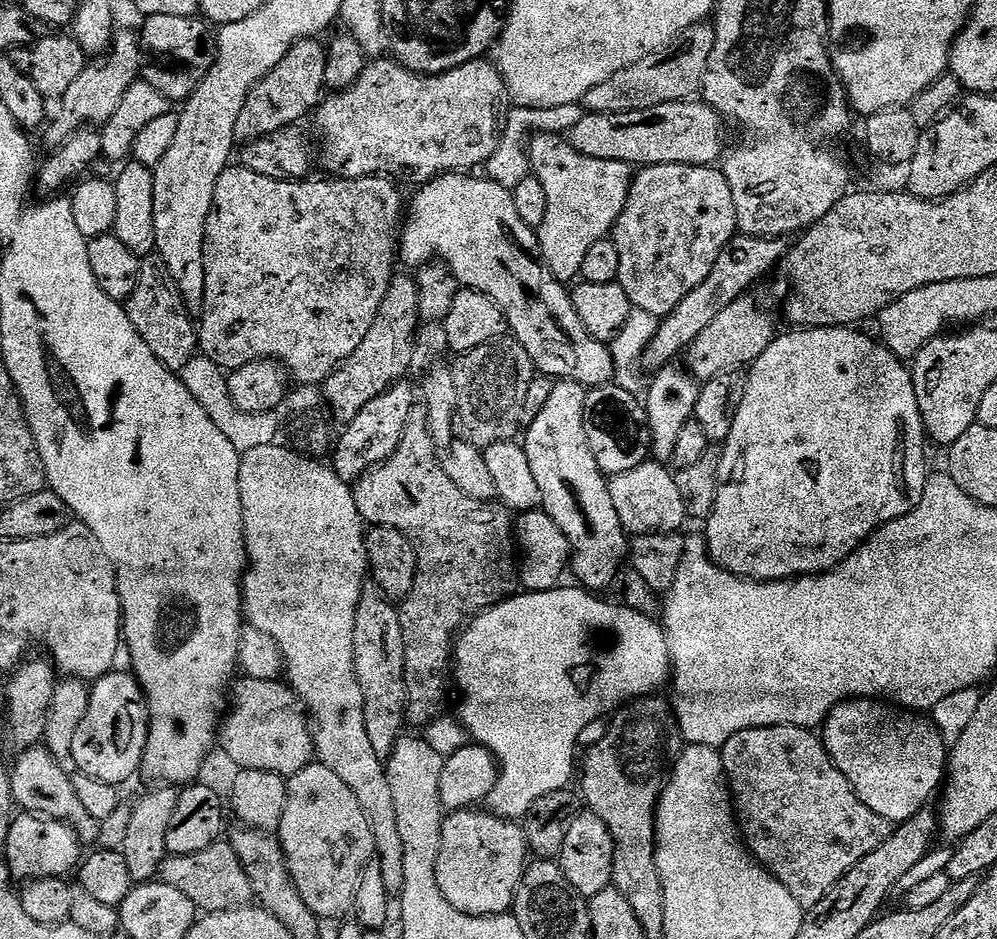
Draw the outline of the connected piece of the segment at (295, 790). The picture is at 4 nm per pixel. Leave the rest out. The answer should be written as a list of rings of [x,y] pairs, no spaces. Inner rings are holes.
[[[313,762],[287,777],[288,797],[286,810],[282,814],[282,822],[278,829],[278,839],[284,848],[284,857],[292,875],[298,894],[302,894],[302,902],[310,906],[310,910],[321,921],[336,920],[340,922],[344,916],[356,907],[356,895],[362,874],[366,866],[373,863],[376,854],[376,839],[372,833],[370,822],[358,802],[354,798],[354,790],[334,774],[326,765]]]

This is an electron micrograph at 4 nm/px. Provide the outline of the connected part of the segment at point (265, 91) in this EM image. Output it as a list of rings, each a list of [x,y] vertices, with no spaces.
[[[319,39],[299,40],[292,49],[286,54],[286,58],[282,58],[282,62],[278,62],[278,66],[274,66],[274,70],[270,70],[263,78],[255,84],[250,90],[250,94],[246,98],[246,102],[242,106],[242,114],[238,114],[238,126],[236,127],[236,139],[240,142],[257,140],[263,136],[269,136],[275,132],[283,132],[286,128],[299,125],[299,120],[304,115],[315,113],[316,109],[322,103],[322,97],[325,95],[326,89],[326,58],[328,53],[323,43],[319,44]]]

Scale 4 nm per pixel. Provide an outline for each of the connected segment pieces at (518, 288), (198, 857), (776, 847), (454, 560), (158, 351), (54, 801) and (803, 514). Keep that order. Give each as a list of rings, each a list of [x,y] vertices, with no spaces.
[[[445,174],[437,176],[436,179],[421,183],[420,189],[416,192],[416,197],[412,200],[412,209],[407,209],[406,223],[403,225],[402,231],[398,236],[398,256],[401,261],[404,260],[409,264],[409,269],[416,270],[421,266],[429,263],[433,257],[439,258],[443,263],[448,265],[448,268],[456,275],[457,280],[465,288],[472,288],[475,292],[481,292],[491,298],[504,314],[507,327],[512,328],[511,335],[524,347],[526,354],[530,354],[530,358],[536,363],[537,373],[551,376],[557,381],[573,380],[585,386],[599,386],[609,383],[613,379],[614,369],[612,366],[612,350],[605,341],[596,340],[582,326],[582,318],[578,318],[578,314],[572,305],[572,297],[569,289],[560,281],[554,278],[554,274],[550,274],[550,270],[544,265],[541,260],[540,237],[530,226],[526,226],[526,222],[522,222],[522,218],[518,218],[518,209],[514,207],[514,198],[511,191],[502,186],[498,186],[492,180],[485,178],[480,174]]]
[[[217,842],[206,850],[198,850],[198,854],[165,856],[159,879],[174,886],[174,890],[182,890],[182,894],[186,894],[186,898],[190,898],[190,902],[204,914],[229,912],[232,907],[247,905],[253,899],[250,878],[246,878],[246,870],[242,870],[242,862],[238,862],[228,842]]]
[[[770,726],[736,732],[719,749],[734,797],[736,819],[741,837],[753,856],[782,882],[790,894],[807,910],[818,906],[826,894],[866,854],[870,854],[890,835],[889,821],[883,820],[858,798],[854,786],[838,770],[824,749],[823,739],[811,728]]]
[[[413,407],[402,442],[389,460],[355,481],[352,494],[360,515],[369,525],[396,528],[416,551],[416,577],[410,594],[399,605],[404,639],[404,681],[408,699],[407,723],[427,726],[445,715],[444,703],[450,688],[450,653],[458,633],[469,618],[502,603],[518,588],[518,548],[514,543],[514,516],[499,502],[466,498],[442,470],[436,459],[432,431],[428,429],[428,410]]]
[[[159,254],[143,257],[138,270],[138,286],[126,302],[128,317],[134,330],[150,346],[150,350],[167,368],[179,370],[198,352],[198,328],[193,313],[184,304],[178,282],[170,278],[170,270]]]
[[[43,746],[25,748],[17,756],[20,757],[17,758],[16,764],[14,760],[10,768],[15,807],[28,814],[39,814],[50,820],[61,820],[72,827],[81,845],[95,845],[100,839],[101,821],[86,814],[82,802],[78,802],[78,796],[72,789],[72,776],[60,769],[61,761]]]
[[[852,326],[843,328],[810,328],[805,327],[803,330],[788,330],[785,334],[777,335],[770,346],[766,346],[766,350],[762,354],[762,358],[758,358],[747,369],[744,385],[746,386],[746,394],[742,398],[742,406],[738,406],[738,418],[734,418],[734,430],[730,430],[728,439],[722,445],[724,457],[722,458],[722,466],[720,467],[720,485],[718,486],[718,494],[714,502],[714,510],[706,521],[706,543],[708,545],[708,555],[712,557],[712,561],[720,568],[725,568],[730,574],[735,576],[743,576],[746,580],[759,580],[761,582],[771,582],[773,580],[790,580],[797,576],[818,576],[822,572],[831,572],[837,568],[846,558],[850,558],[850,554],[854,554],[856,549],[868,539],[872,533],[877,532],[884,524],[888,524],[892,520],[897,520],[908,513],[913,512],[920,505],[920,499],[924,493],[924,487],[930,475],[930,469],[924,465],[924,444],[926,445],[926,433],[924,431],[924,423],[922,422],[922,414],[918,410],[918,398],[914,394],[914,382],[912,381],[912,373],[906,367],[905,361],[893,354],[884,344],[872,341],[870,337],[863,336],[860,330]]]

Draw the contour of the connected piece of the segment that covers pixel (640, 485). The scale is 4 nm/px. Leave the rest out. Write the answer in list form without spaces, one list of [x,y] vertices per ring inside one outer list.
[[[646,462],[634,470],[626,470],[626,474],[613,476],[608,480],[608,489],[624,531],[633,537],[676,534],[681,531],[684,520],[689,519],[675,475],[663,463]]]

